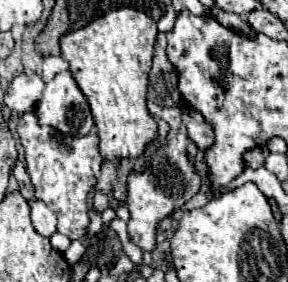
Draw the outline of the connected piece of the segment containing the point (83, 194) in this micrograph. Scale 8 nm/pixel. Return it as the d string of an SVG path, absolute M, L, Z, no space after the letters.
M25 112L19 116L17 134L25 148L27 172L35 188L35 198L43 200L55 212L59 220L57 232L69 238L83 238L89 228L87 192L97 184L99 168L103 162L99 154L97 134L87 134L85 138L65 138L65 134L57 134L55 130L53 136L53 128L39 126L33 112Z

